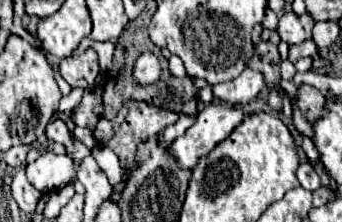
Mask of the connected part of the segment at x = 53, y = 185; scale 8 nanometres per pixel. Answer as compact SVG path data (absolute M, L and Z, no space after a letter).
M44 151L34 163L26 165L28 181L34 189L46 193L50 189L60 189L64 185L64 171L60 163L72 161L68 155L56 155L52 151Z

